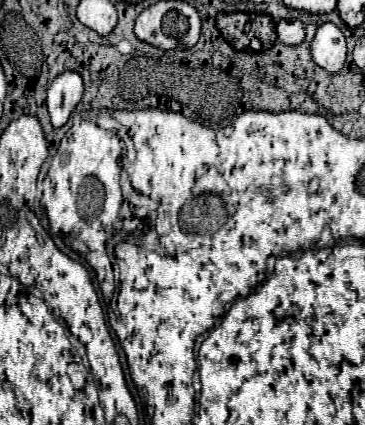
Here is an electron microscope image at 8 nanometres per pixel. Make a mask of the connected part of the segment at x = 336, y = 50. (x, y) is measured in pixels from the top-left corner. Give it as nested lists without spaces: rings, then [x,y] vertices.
[[[323,23],[317,29],[315,39],[311,43],[313,61],[319,67],[323,67],[329,75],[335,75],[343,69],[345,55],[347,55],[345,35],[333,23]]]

